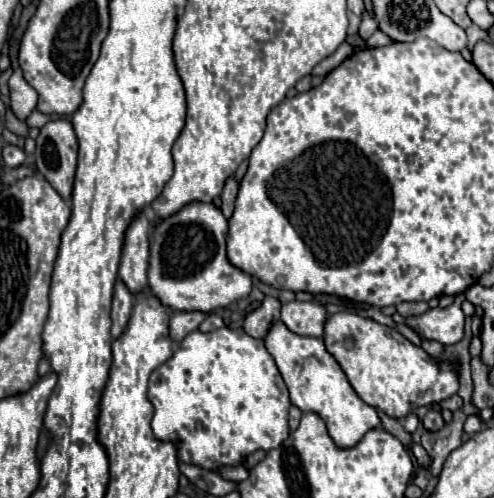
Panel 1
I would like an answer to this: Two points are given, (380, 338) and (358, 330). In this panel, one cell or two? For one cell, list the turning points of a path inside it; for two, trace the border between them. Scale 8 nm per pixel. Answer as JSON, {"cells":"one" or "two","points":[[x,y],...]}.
{"cells":"one","points":[[367,338]]}

